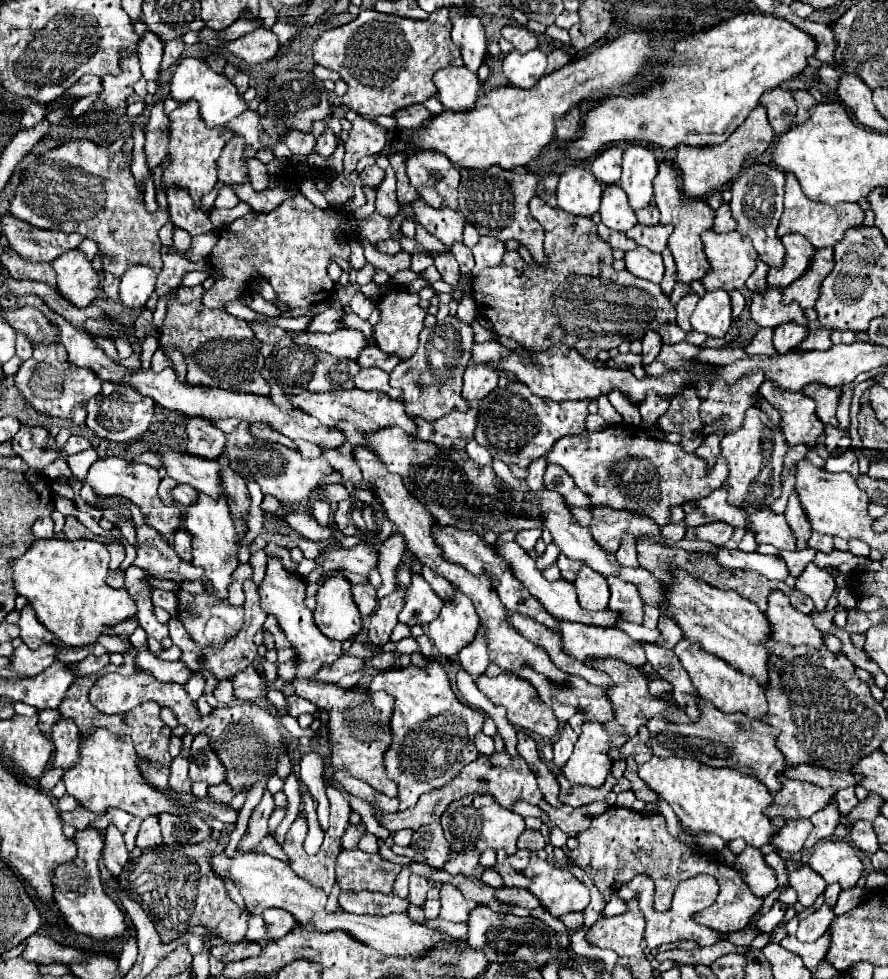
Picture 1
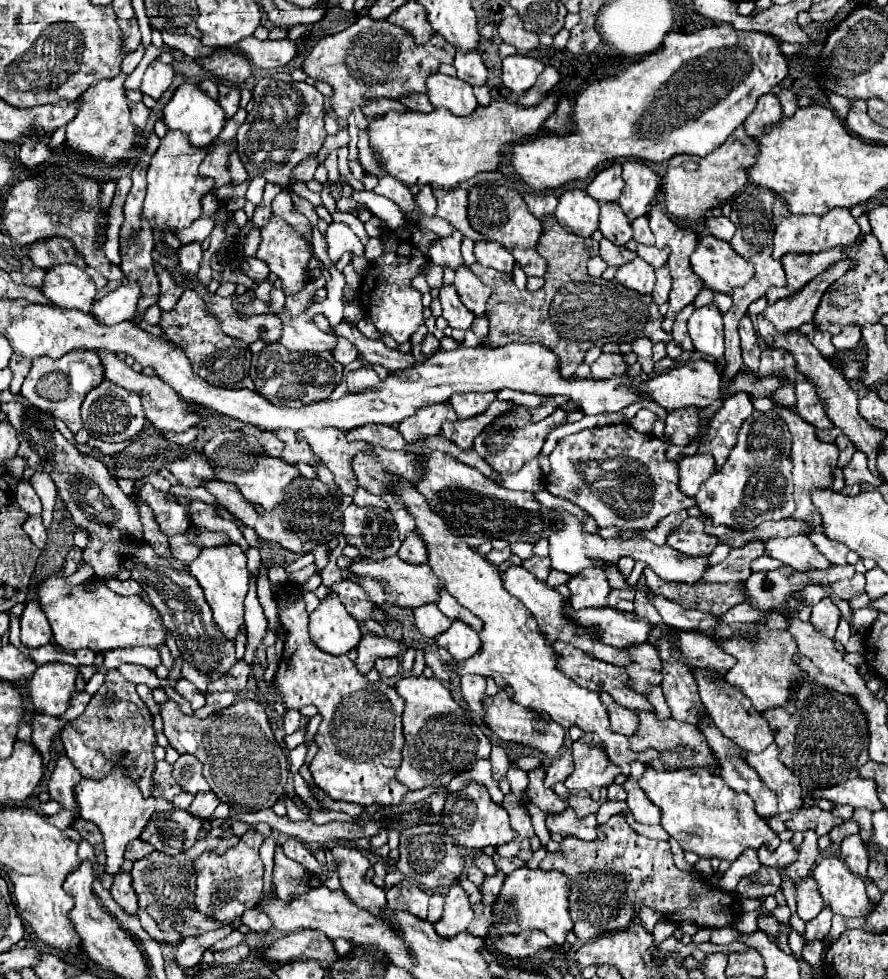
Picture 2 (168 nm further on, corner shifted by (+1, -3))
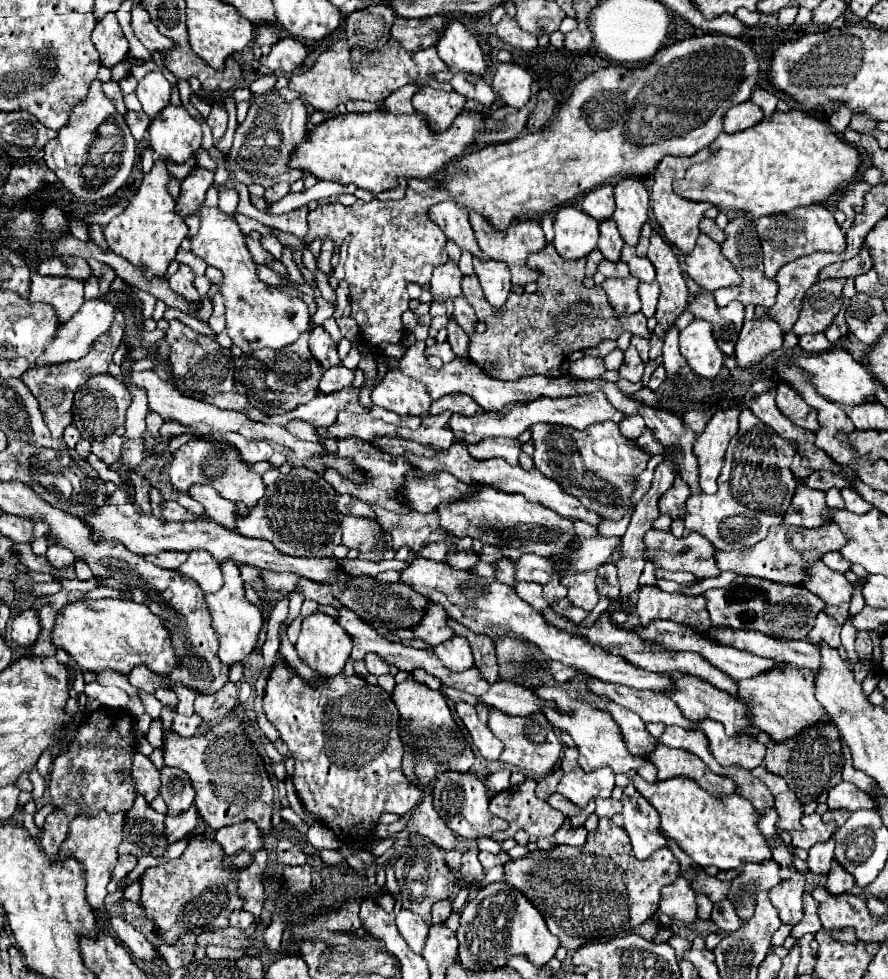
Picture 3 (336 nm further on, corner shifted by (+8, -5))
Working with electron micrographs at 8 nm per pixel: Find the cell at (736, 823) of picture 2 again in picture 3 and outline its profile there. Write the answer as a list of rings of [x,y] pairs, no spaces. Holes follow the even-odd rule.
[[[636,774],[632,784],[658,810],[664,836],[674,838],[698,866],[714,864],[718,870],[738,870],[748,862],[758,864],[770,860],[770,848],[758,830],[758,812],[742,796],[732,794],[728,798],[714,798],[694,780],[684,778],[650,784]]]

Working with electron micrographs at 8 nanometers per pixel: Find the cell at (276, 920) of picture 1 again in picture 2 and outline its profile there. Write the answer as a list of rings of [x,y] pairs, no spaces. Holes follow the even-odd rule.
[[[257,908],[247,910],[247,912],[241,916],[241,920],[243,920],[245,926],[249,926],[251,932],[267,932],[267,930],[273,930],[271,918],[267,918],[267,914],[259,912]]]

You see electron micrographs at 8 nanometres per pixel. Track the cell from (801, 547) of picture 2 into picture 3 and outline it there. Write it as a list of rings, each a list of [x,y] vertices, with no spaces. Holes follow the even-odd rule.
[[[816,562],[808,568],[808,590],[816,594],[820,600],[824,600],[830,606],[840,606],[844,602],[850,602],[854,584],[850,584],[844,574],[830,570],[824,562]]]

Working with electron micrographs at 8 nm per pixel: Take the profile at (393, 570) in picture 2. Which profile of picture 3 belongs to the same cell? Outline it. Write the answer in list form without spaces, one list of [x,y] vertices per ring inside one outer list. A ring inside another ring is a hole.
[[[412,560],[410,566],[402,572],[402,582],[410,584],[416,592],[428,596],[434,604],[442,604],[444,610],[454,620],[458,620],[472,632],[486,634],[490,638],[504,636],[504,632],[512,632],[512,636],[524,636],[524,640],[536,644],[544,652],[546,658],[558,660],[566,666],[574,666],[582,674],[594,676],[602,682],[624,684],[624,686],[630,686],[636,690],[654,690],[654,692],[674,690],[674,682],[668,674],[656,674],[656,672],[648,672],[644,668],[636,668],[634,664],[624,660],[624,656],[604,652],[602,648],[596,648],[594,644],[590,644],[584,636],[570,634],[570,632],[564,632],[564,630],[548,624],[544,620],[542,612],[534,610],[528,602],[524,602],[516,596],[512,586],[496,582],[494,578],[480,578],[480,580],[484,580],[484,584],[488,584],[488,592],[484,596],[478,596],[476,600],[468,600],[464,596],[464,592],[460,592],[460,584],[464,584],[464,580],[468,580],[468,570],[454,570],[450,566],[446,568],[444,562],[434,562],[434,560]]]

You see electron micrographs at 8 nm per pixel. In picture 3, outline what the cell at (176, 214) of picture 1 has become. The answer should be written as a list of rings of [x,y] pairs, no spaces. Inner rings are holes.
[[[180,266],[180,270],[174,274],[174,276],[170,276],[168,278],[168,284],[170,284],[170,288],[178,294],[178,296],[182,296],[184,300],[188,300],[190,304],[194,304],[196,308],[202,304],[202,296],[196,292],[196,288],[194,288],[194,274],[190,272],[190,268],[188,266]]]

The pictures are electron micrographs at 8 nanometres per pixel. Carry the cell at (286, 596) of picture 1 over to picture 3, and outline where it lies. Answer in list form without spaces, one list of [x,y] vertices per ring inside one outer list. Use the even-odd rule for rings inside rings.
[[[278,662],[268,678],[268,686],[266,686],[266,694],[264,694],[264,714],[266,718],[274,724],[274,728],[280,732],[280,738],[282,742],[286,742],[290,754],[294,756],[294,788],[296,788],[296,794],[304,806],[304,810],[312,816],[316,816],[326,828],[330,828],[334,832],[334,836],[338,840],[342,840],[344,844],[348,844],[350,848],[356,848],[356,850],[362,850],[364,844],[368,842],[368,836],[370,836],[370,828],[374,828],[376,824],[380,824],[380,816],[384,812],[396,812],[396,814],[406,814],[410,812],[422,798],[422,790],[418,786],[412,786],[406,776],[402,774],[400,770],[400,760],[402,760],[402,742],[400,742],[400,736],[398,736],[398,708],[396,704],[392,702],[392,698],[380,688],[380,686],[370,686],[364,678],[358,678],[358,676],[350,676],[346,678],[344,674],[338,674],[330,680],[326,680],[326,686],[324,688],[314,688],[312,684],[308,684],[306,680],[302,680],[292,668],[288,668],[288,664],[284,662]]]

